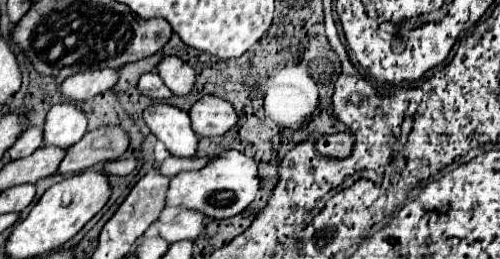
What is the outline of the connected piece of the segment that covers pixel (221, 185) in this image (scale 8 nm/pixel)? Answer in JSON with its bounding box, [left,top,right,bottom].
[167,151,261,219]

